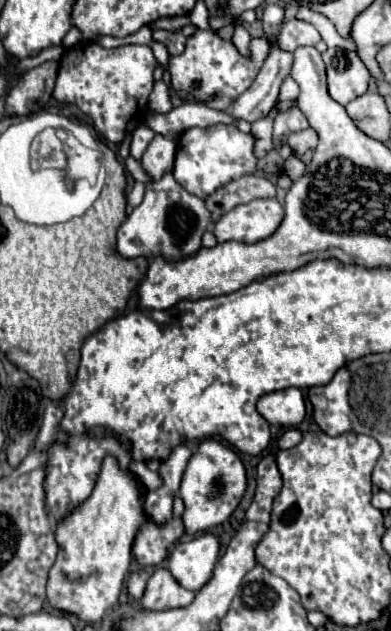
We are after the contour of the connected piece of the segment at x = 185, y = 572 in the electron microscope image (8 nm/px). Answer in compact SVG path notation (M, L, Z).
M205 532L191 542L181 542L173 548L167 568L177 582L189 590L199 590L209 578L219 560L219 536Z

